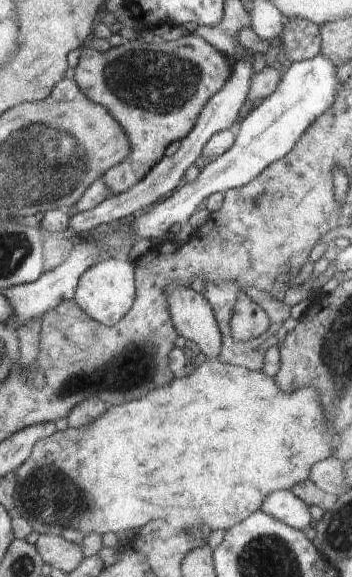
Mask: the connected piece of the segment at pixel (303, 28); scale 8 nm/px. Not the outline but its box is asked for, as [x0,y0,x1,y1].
[281,19,320,64]

